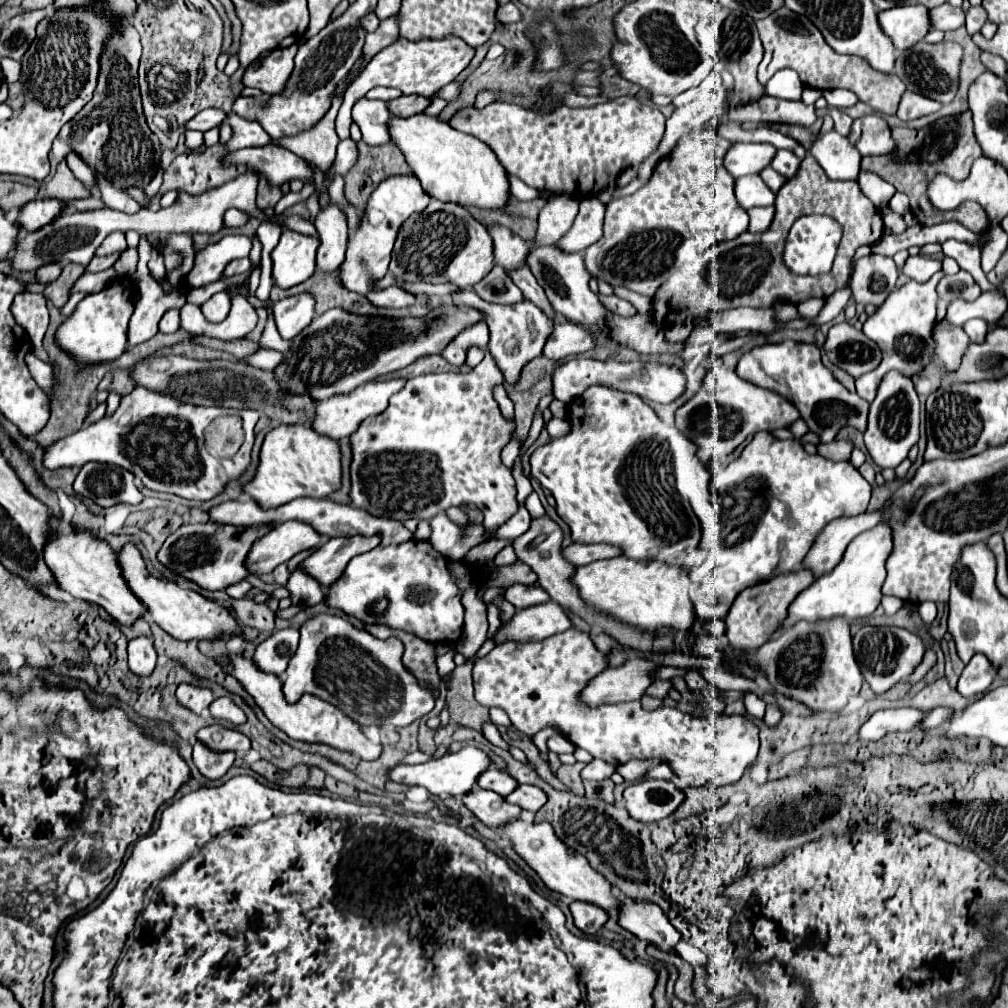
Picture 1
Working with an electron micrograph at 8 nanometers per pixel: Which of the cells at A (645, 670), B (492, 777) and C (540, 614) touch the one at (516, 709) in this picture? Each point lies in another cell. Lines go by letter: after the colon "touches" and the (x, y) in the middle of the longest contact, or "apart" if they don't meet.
A: touches (602, 703)
B: apart
C: touches (533, 641)

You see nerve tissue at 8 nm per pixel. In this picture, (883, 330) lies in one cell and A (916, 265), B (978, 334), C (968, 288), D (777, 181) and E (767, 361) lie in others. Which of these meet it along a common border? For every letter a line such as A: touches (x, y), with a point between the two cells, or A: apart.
A: touches (925, 281)
B: apart
C: touches (937, 283)
D: apart
E: touches (862, 397)

